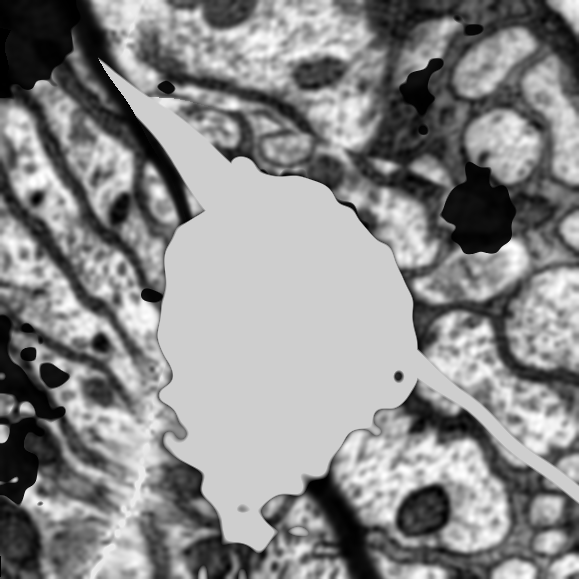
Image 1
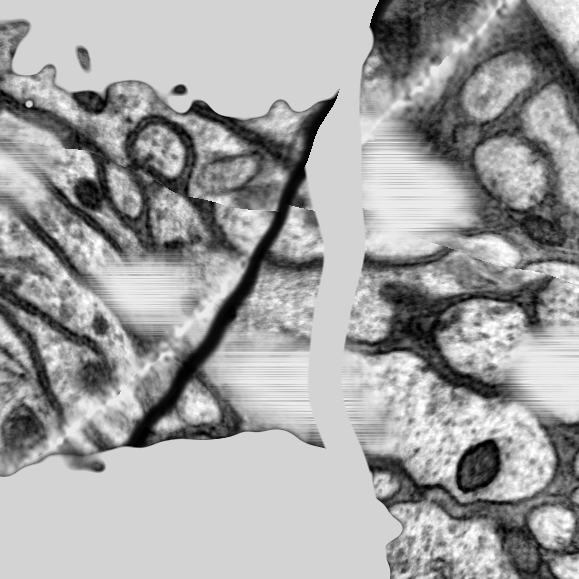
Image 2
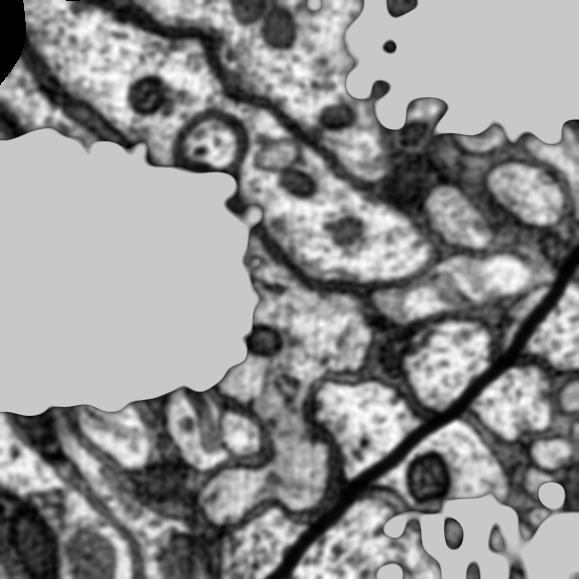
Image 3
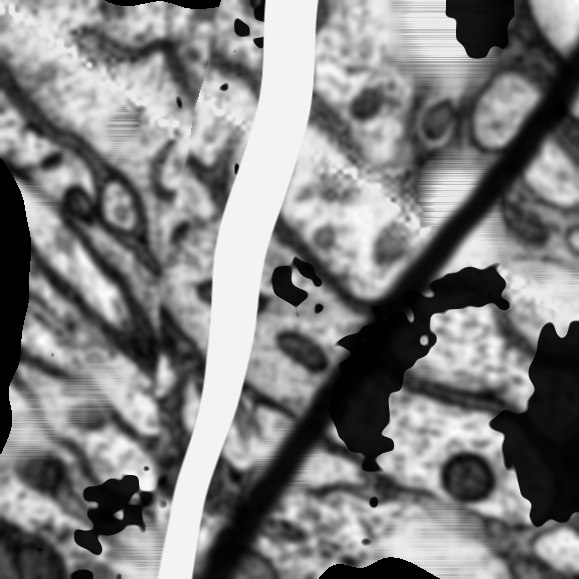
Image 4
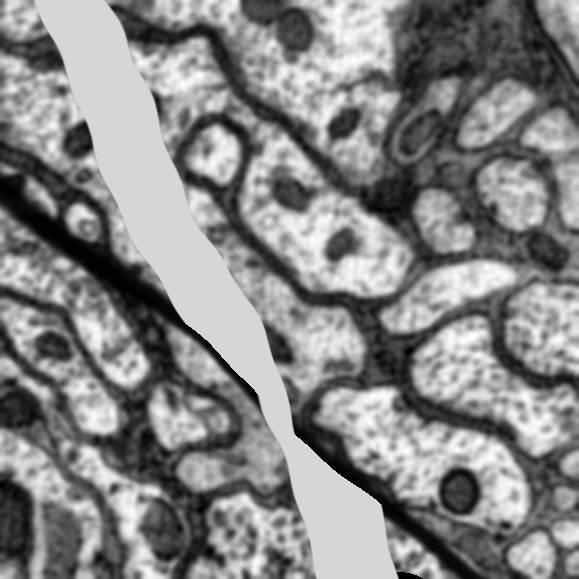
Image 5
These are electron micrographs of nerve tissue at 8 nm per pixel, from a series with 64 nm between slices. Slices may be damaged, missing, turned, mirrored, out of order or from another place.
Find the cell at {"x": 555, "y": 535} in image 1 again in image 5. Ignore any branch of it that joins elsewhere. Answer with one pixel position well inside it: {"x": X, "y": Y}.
{"x": 568, "y": 534}

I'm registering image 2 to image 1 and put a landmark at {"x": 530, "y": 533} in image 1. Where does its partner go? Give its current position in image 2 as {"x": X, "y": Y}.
{"x": 572, "y": 484}

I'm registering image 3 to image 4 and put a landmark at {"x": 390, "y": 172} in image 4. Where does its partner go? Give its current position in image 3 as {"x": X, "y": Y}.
{"x": 365, "y": 177}

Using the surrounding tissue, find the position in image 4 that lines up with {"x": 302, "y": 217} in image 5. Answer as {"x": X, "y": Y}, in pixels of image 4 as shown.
{"x": 346, "y": 213}

